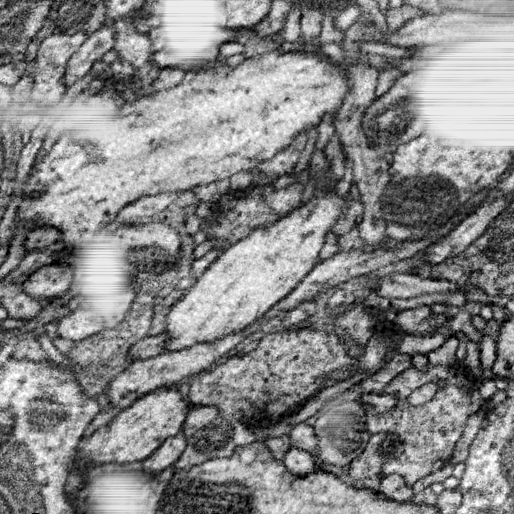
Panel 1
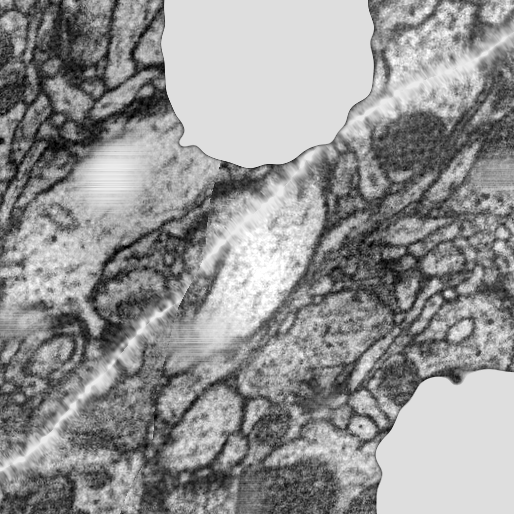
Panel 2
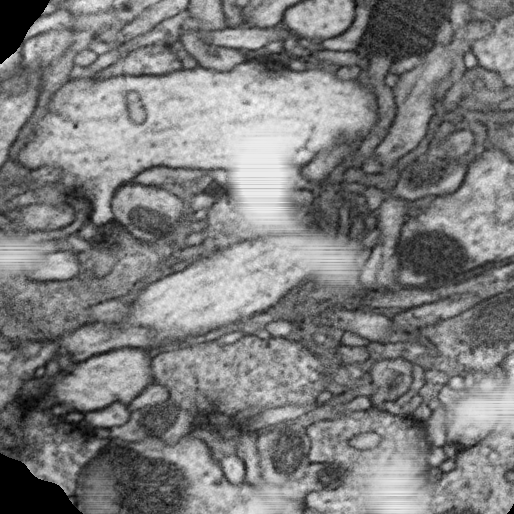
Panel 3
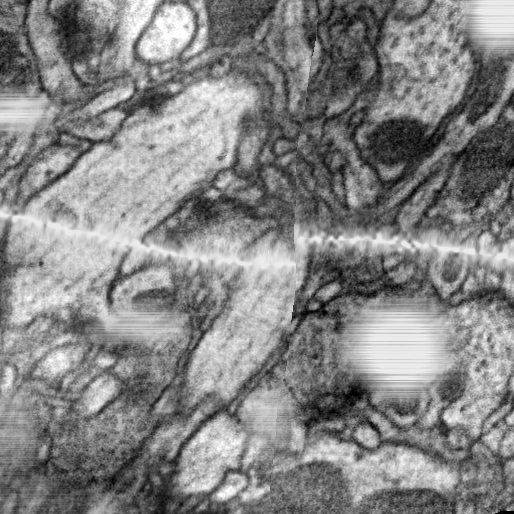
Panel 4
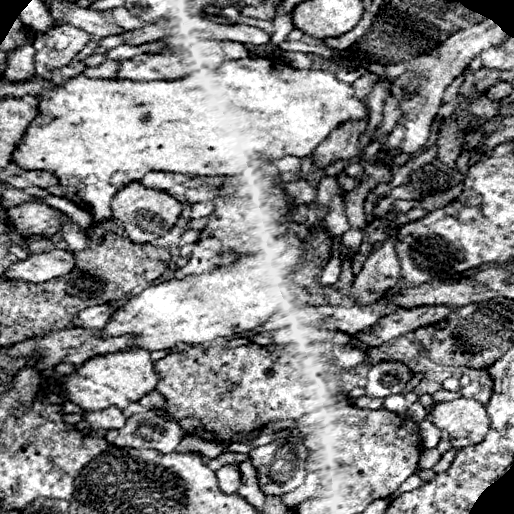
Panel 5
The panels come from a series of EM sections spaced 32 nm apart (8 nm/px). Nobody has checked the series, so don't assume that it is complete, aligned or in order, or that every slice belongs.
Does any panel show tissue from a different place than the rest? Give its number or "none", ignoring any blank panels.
none

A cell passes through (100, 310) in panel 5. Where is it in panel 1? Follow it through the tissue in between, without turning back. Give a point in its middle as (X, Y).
(150, 347)

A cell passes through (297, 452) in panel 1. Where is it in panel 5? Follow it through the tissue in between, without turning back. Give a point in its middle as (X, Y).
(229, 477)

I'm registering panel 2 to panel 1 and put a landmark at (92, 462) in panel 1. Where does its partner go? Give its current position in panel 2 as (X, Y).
(162, 480)

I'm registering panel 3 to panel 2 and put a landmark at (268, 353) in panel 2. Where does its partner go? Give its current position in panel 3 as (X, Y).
(195, 352)

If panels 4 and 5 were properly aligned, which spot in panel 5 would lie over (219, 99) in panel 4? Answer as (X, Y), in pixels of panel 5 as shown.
(332, 96)

